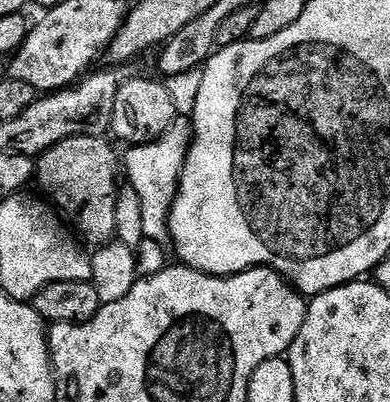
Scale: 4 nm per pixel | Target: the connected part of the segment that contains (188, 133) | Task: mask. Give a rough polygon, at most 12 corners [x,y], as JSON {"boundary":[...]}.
{"boundary":[[179,114],[163,137],[123,156],[143,200],[150,243],[170,241],[169,217],[192,141]]}

